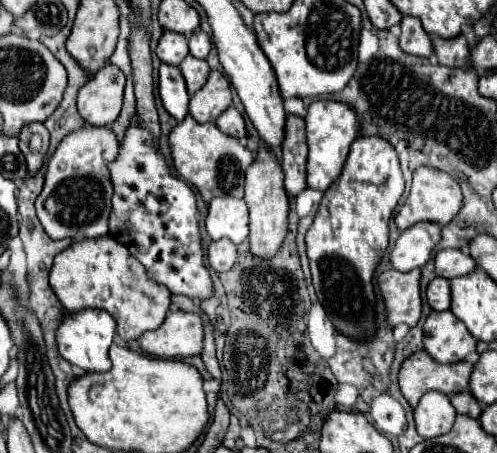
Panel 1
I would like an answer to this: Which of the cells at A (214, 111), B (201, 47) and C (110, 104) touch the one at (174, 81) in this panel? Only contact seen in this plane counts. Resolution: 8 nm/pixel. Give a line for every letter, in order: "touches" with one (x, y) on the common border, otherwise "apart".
A: touches (189, 103)
B: apart
C: apart

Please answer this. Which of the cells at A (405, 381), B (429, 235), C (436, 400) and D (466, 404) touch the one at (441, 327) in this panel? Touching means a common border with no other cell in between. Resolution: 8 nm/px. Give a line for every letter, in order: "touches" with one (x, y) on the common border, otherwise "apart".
A: touches (440, 361)
B: apart
C: apart
D: apart

